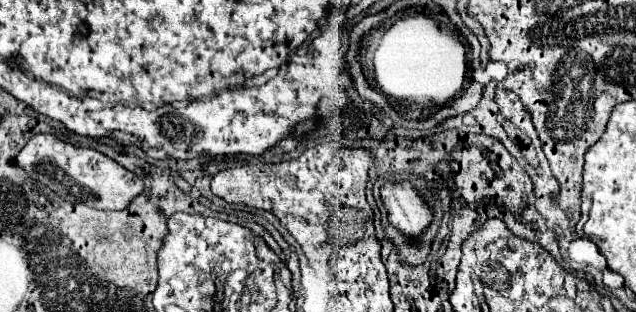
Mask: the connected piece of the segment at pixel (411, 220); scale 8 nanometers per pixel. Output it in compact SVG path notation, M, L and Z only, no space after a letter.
M389 181L381 187L381 199L387 207L389 223L397 227L407 239L417 243L433 221L433 209L425 203L417 189L409 181Z

